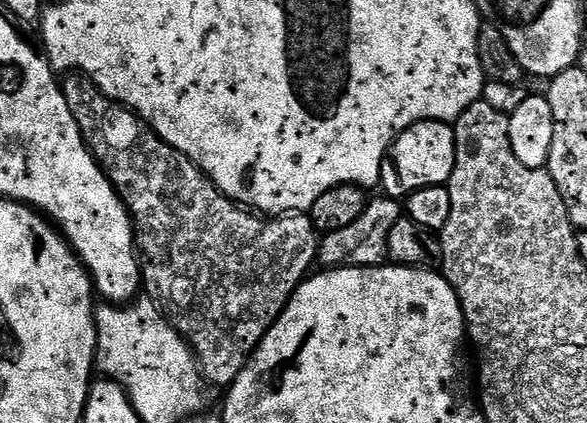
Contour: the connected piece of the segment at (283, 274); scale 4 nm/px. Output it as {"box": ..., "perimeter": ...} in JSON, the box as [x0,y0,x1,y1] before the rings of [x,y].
{"box":[62,71,318,387],"perimeter":[[[73,71],[63,78],[62,88],[66,107],[70,107],[74,119],[82,131],[84,142],[88,145],[88,149],[92,152],[96,162],[99,163],[100,168],[103,169],[104,174],[110,179],[112,186],[116,188],[120,202],[128,209],[128,215],[132,219],[132,234],[136,237],[136,251],[140,262],[143,292],[156,302],[160,312],[168,318],[168,322],[180,332],[184,342],[190,346],[193,355],[196,356],[196,364],[204,375],[205,382],[209,386],[227,387],[233,385],[240,372],[246,367],[248,360],[251,359],[252,352],[260,346],[262,339],[270,331],[270,327],[288,306],[288,300],[294,295],[296,288],[309,276],[310,270],[313,268],[311,265],[317,264],[318,234],[312,225],[311,216],[308,213],[297,213],[295,215],[280,215],[275,219],[265,219],[263,216],[237,205],[225,193],[220,192],[211,177],[206,176],[186,155],[182,155],[177,149],[167,145],[145,121],[141,121],[136,116],[133,110],[125,109],[123,105],[112,102],[96,86],[91,77],[79,71]]]}

